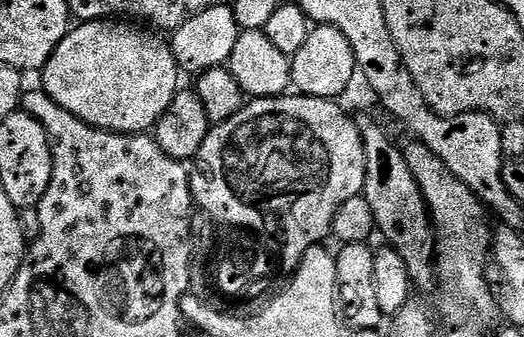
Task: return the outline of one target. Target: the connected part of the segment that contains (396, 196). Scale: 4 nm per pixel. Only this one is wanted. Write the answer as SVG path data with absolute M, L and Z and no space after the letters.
M371 115L354 116L357 129L361 133L361 141L365 145L365 185L363 186L363 198L369 201L369 209L373 209L373 217L378 234L384 235L386 246L393 248L405 261L409 269L409 277L412 284L427 283L430 279L434 280L437 275L436 268L433 266L435 254L435 237L432 228L429 226L429 212L427 203L423 200L421 189L405 161L400 144L395 144L387 136L387 131Z

